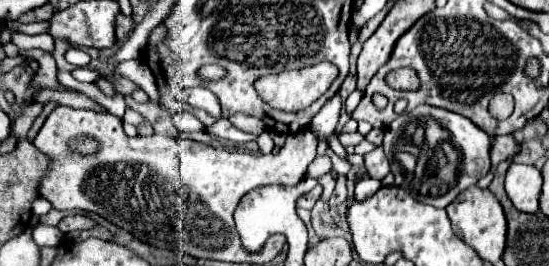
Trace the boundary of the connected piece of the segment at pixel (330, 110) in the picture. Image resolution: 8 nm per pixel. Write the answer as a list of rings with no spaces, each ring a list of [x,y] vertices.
[[[335,94],[333,98],[329,98],[323,108],[315,114],[315,118],[311,120],[311,132],[327,142],[327,146],[331,148],[339,157],[346,159],[347,152],[339,142],[337,136],[337,122],[339,122],[339,114],[341,114],[341,96]]]

